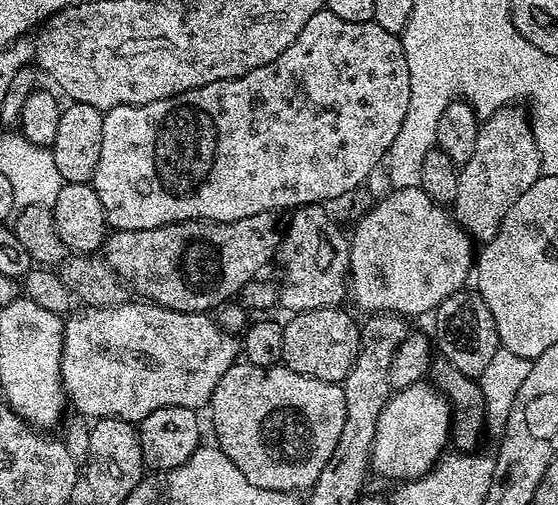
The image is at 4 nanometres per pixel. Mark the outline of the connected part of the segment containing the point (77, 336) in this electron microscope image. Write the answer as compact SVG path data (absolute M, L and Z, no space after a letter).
M142 299L124 305L79 310L65 318L60 375L69 404L73 408L75 405L86 419L119 417L137 423L152 415L152 411L160 411L160 407L175 405L201 410L201 405L202 408L209 406L216 383L224 379L224 371L231 369L240 357L239 338L224 332L206 313L181 313Z

